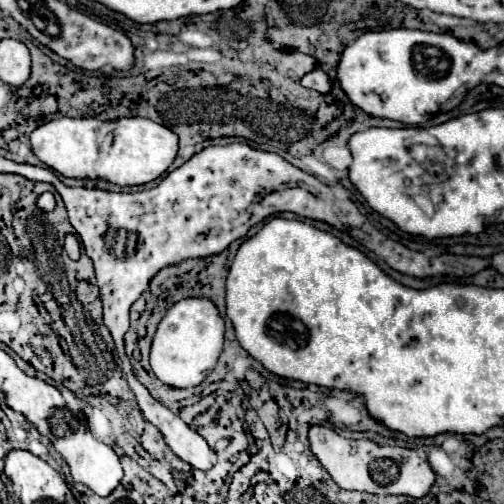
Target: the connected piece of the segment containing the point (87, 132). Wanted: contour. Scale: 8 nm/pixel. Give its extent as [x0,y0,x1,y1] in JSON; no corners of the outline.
[31,117,179,187]

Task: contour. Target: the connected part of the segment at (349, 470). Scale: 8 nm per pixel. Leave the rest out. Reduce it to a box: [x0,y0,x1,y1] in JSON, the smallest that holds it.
[309,425,435,499]

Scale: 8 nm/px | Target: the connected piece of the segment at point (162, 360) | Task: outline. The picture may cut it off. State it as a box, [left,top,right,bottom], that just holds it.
[149,297,225,389]

